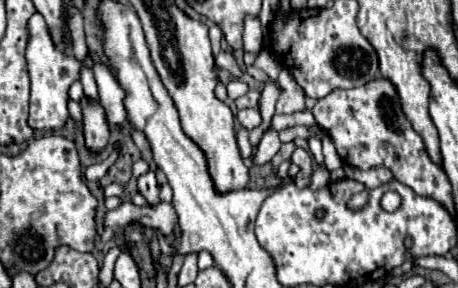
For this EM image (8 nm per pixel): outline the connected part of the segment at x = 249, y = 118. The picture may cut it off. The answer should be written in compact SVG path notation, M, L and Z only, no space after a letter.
M246 108L239 110L237 113L237 119L241 126L248 130L252 130L259 126L262 120L258 108Z

